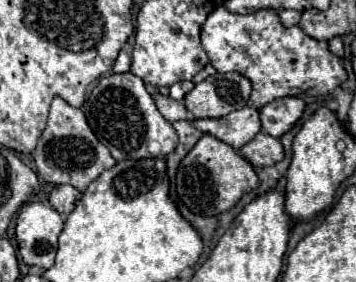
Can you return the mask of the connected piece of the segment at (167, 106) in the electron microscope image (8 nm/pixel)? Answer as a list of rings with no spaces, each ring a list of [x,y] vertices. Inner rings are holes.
[[[155,93],[153,99],[157,103],[157,109],[161,109],[161,115],[167,121],[179,121],[179,119],[189,117],[189,113],[187,113],[187,109],[181,101],[175,101],[175,99],[171,99],[169,95],[163,95],[163,93]]]

